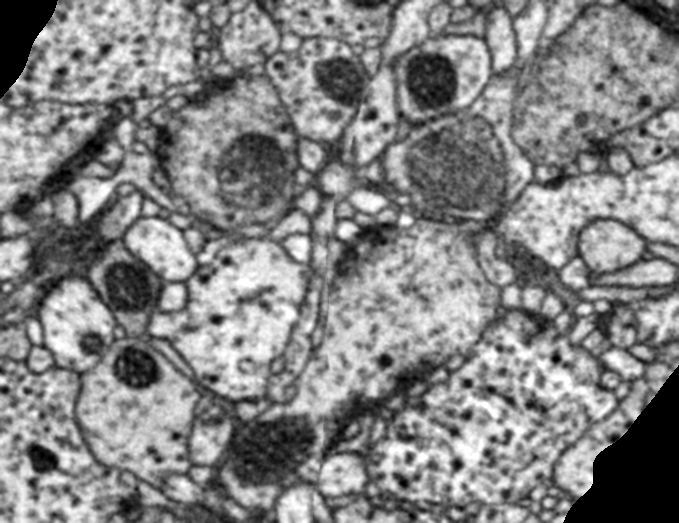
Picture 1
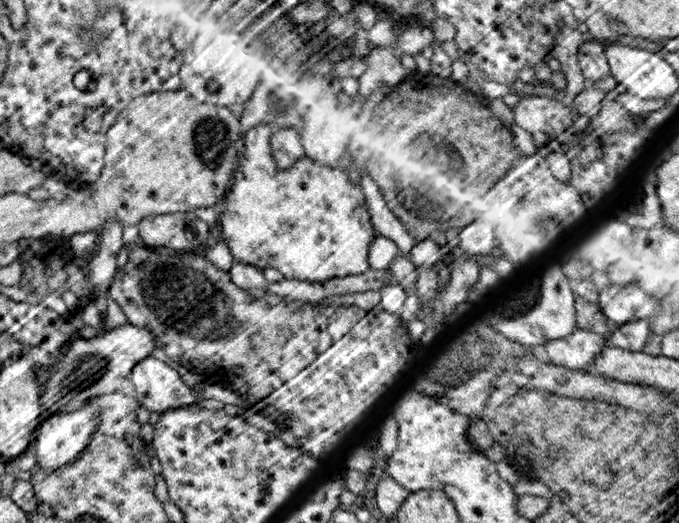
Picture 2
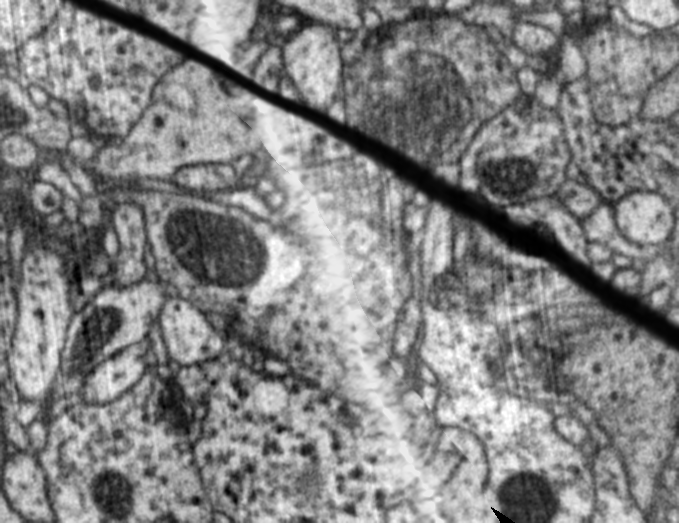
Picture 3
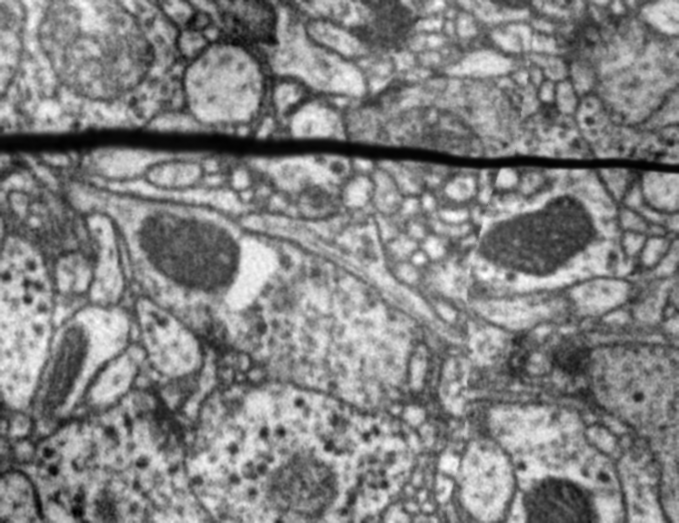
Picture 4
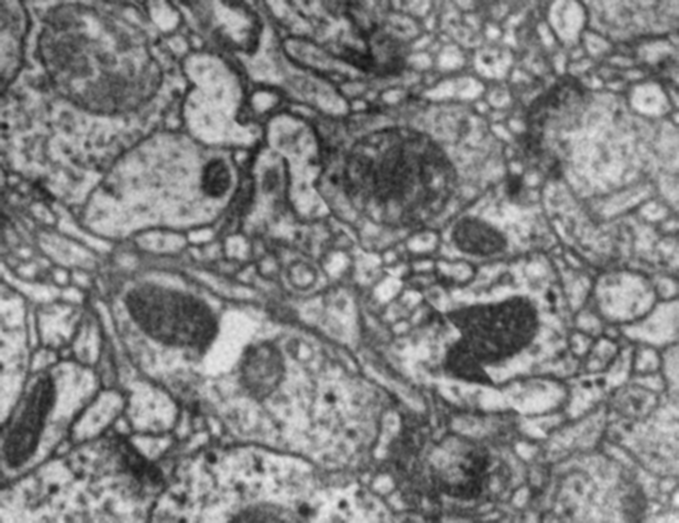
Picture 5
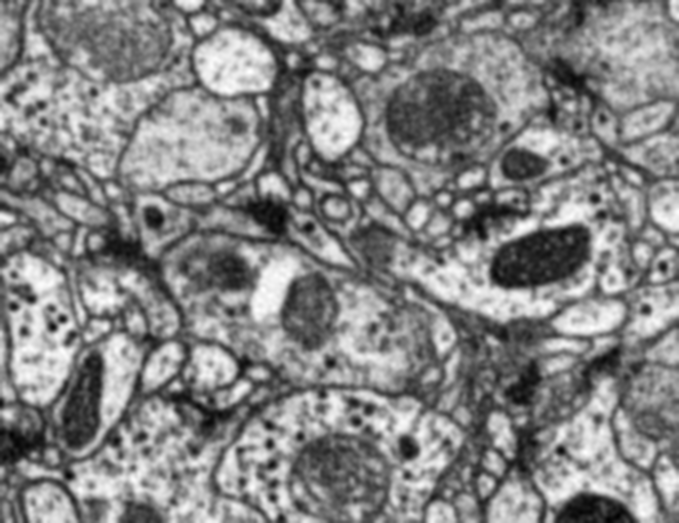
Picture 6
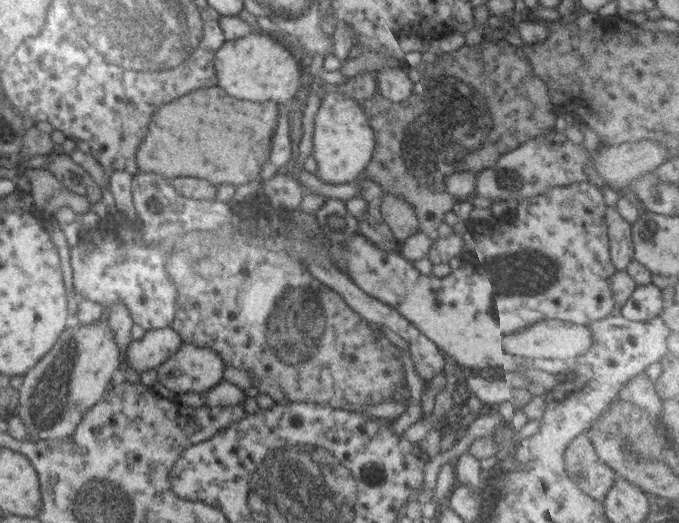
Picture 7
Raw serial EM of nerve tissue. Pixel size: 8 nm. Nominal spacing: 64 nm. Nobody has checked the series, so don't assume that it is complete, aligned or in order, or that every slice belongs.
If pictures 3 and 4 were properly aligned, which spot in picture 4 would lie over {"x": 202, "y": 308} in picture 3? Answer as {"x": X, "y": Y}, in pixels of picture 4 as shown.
{"x": 181, "y": 316}

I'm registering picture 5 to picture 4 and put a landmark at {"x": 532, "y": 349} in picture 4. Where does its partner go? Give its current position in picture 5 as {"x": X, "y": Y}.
{"x": 496, "y": 466}

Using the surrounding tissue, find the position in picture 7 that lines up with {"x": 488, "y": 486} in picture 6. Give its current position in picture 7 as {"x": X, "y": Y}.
{"x": 448, "y": 522}

